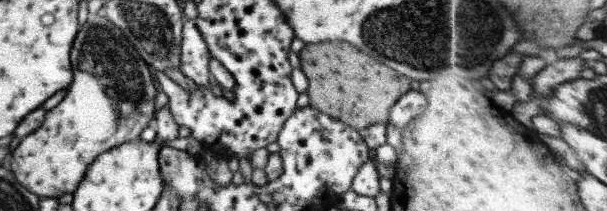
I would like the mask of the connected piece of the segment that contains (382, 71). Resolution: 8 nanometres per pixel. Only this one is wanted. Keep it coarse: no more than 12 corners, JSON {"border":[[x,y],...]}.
{"border":[[305,44],[308,105],[357,132],[409,78],[349,44]]}

